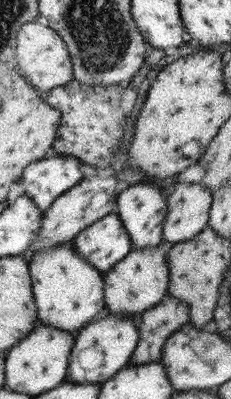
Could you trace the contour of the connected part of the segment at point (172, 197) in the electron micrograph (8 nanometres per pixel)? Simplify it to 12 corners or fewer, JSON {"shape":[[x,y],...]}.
{"shape":[[194,183],[167,195],[163,241],[192,239],[209,220],[211,193]]}

